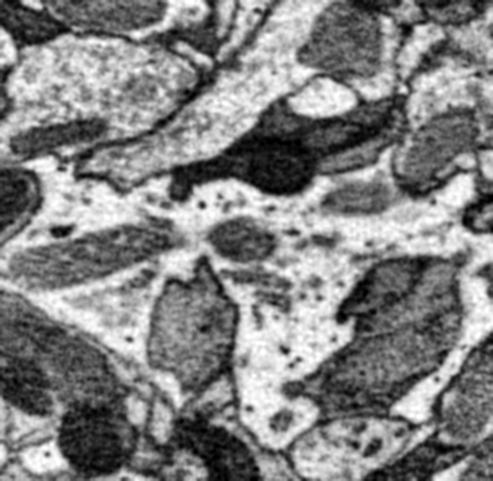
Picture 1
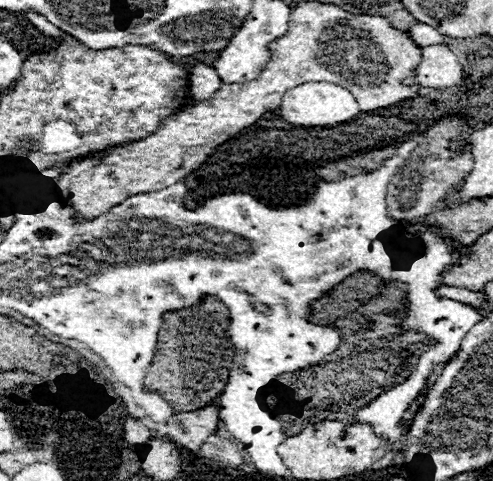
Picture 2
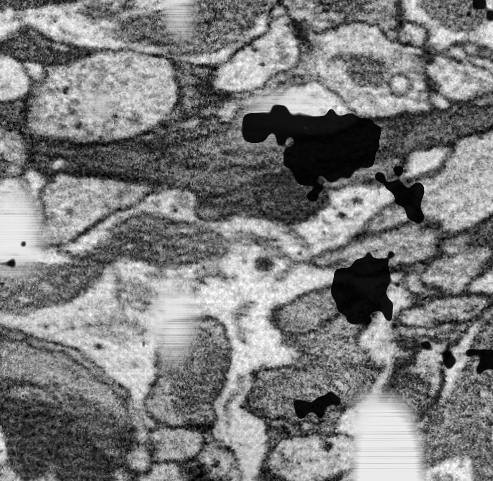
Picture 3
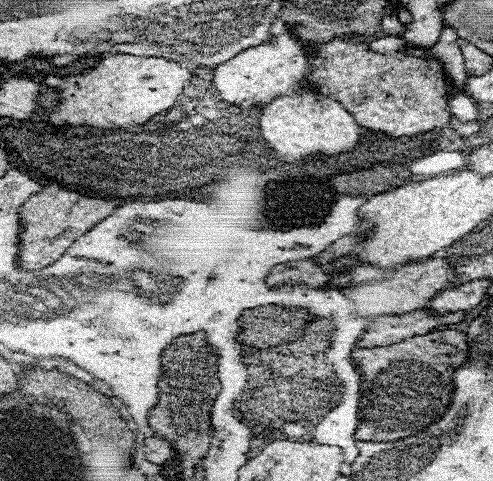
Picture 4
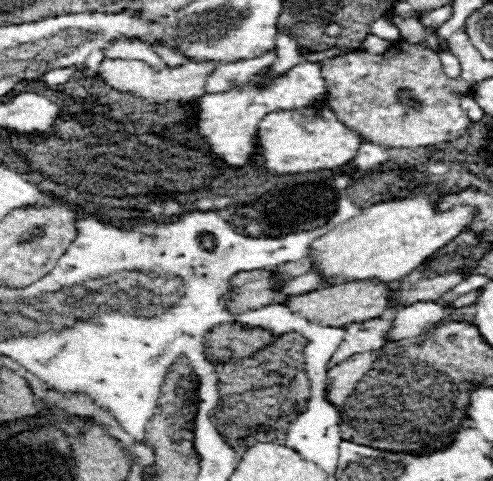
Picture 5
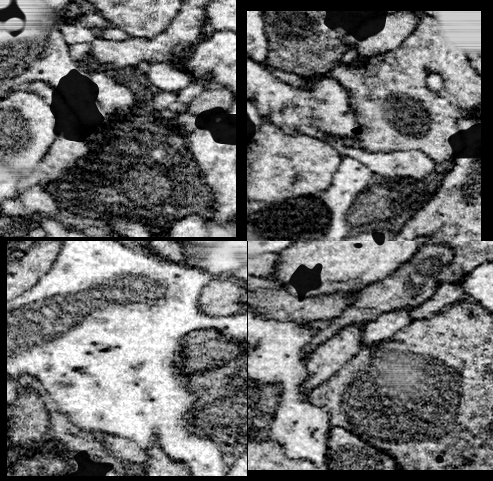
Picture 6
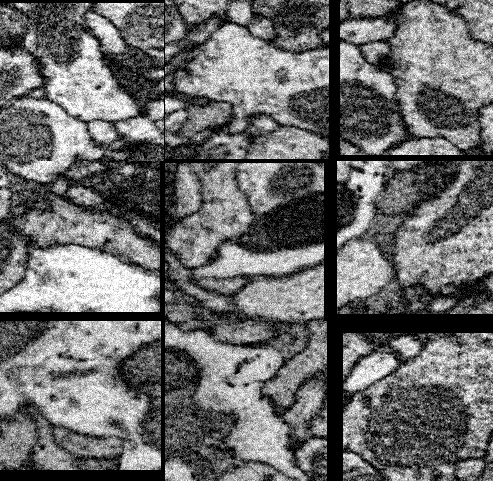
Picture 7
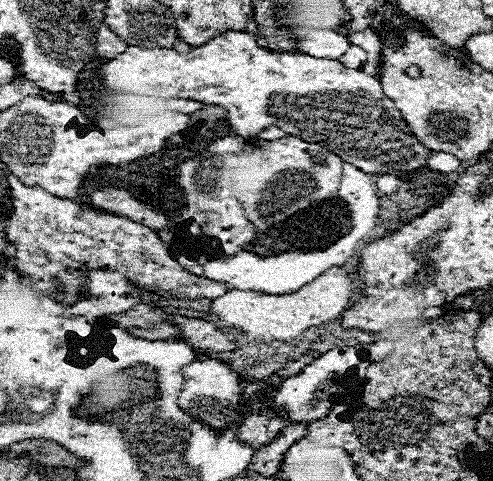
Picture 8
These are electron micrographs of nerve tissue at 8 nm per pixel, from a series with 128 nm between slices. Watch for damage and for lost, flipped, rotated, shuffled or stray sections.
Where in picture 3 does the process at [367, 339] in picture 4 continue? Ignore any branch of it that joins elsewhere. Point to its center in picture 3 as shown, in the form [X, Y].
[455, 310]

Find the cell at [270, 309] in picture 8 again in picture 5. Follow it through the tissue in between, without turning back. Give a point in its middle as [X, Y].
[385, 244]

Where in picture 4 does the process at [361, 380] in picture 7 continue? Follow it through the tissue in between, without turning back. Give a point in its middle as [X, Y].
[464, 298]

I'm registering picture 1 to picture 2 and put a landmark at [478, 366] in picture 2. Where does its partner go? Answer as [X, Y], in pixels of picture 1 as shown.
[478, 366]

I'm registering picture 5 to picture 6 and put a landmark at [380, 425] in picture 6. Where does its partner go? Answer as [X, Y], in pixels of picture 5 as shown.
[379, 437]

